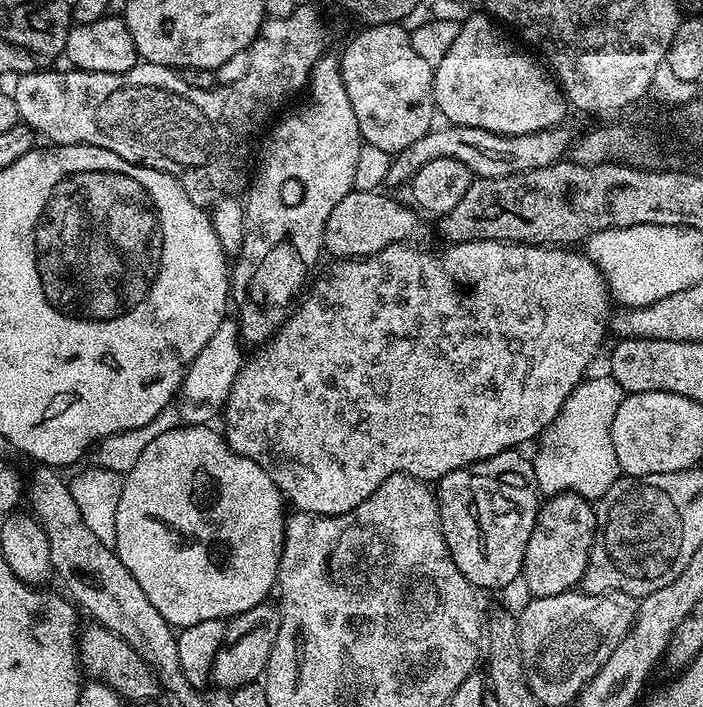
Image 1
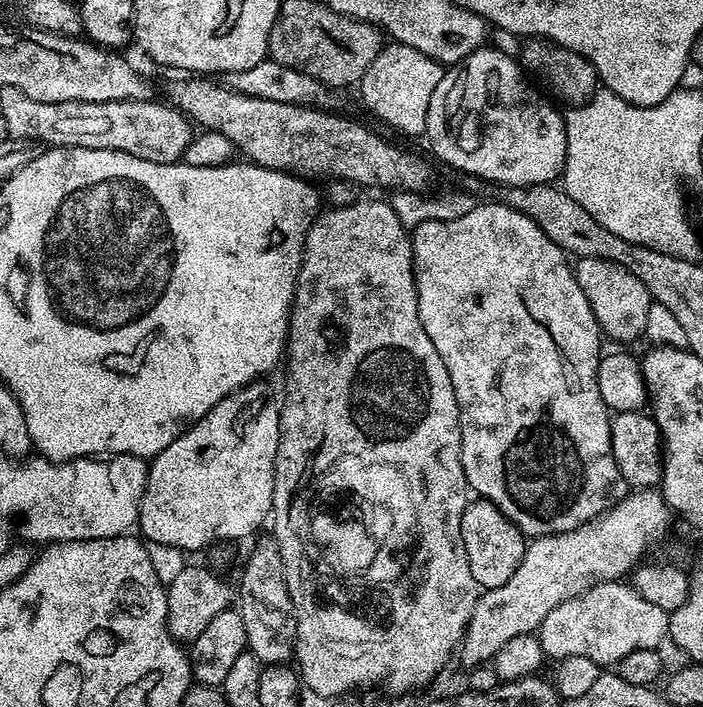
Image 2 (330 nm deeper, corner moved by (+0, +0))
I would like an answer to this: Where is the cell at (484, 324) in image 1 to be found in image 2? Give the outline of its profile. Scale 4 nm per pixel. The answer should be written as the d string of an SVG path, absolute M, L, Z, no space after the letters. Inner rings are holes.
M579 257L575 261L574 271L582 294L594 310L594 318L600 323L600 331L612 340L636 340L646 333L646 322L650 318L650 306L654 302L652 293L620 264L602 258Z

